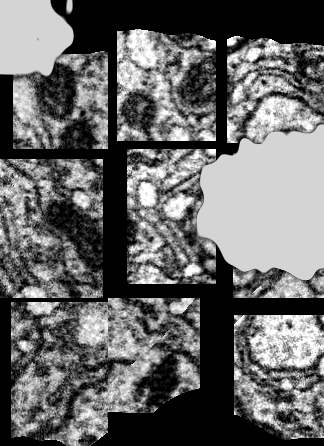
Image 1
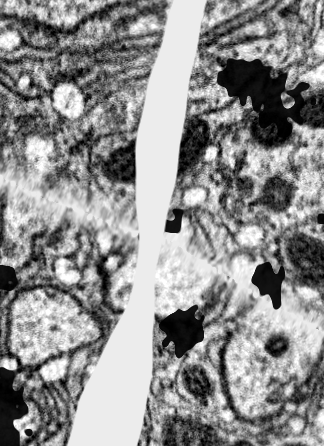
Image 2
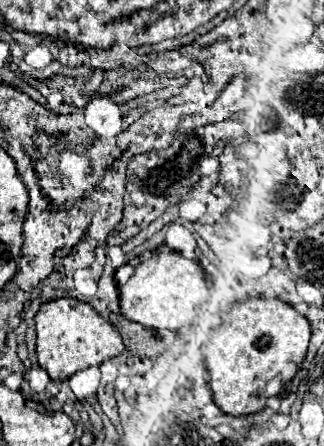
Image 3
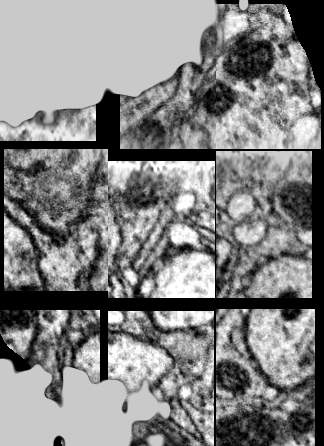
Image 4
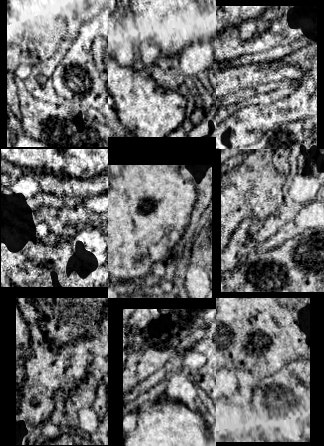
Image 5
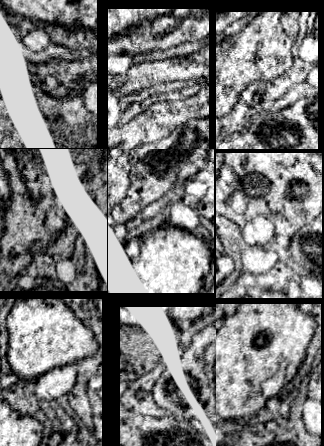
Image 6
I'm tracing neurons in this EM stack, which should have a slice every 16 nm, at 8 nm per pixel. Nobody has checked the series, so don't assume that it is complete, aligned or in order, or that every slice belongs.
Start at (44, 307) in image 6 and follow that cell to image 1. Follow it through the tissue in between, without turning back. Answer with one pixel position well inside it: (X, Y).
(284, 333)

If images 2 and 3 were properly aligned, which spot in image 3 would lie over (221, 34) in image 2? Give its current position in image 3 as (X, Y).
(200, 34)

